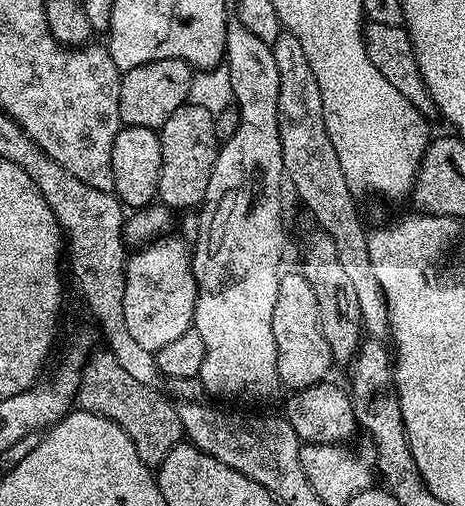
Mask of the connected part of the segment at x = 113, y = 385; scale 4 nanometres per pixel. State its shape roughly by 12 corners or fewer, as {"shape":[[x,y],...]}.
{"shape":[[110,350],[83,363],[78,409],[113,420],[158,468],[185,438],[176,407]]}

